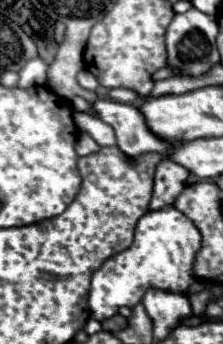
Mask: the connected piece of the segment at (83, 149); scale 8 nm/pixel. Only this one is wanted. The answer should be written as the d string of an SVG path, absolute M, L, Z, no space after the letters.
M81 134L83 138L81 140L77 140L77 144L75 144L75 150L77 150L77 154L79 156L87 156L87 154L93 154L93 152L97 152L101 146L91 138L91 136L87 136L87 134Z

